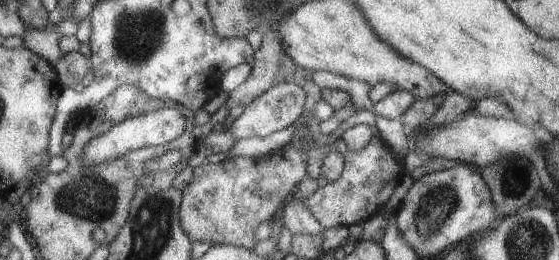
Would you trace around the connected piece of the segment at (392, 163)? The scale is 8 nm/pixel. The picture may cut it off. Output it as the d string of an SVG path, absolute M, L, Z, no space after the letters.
M378 136L372 137L363 148L347 152L345 161L346 167L340 179L318 188L313 196L304 200L305 206L310 207L326 230L362 224L372 216L377 217L378 207L392 197L405 175L403 159L399 160Z

